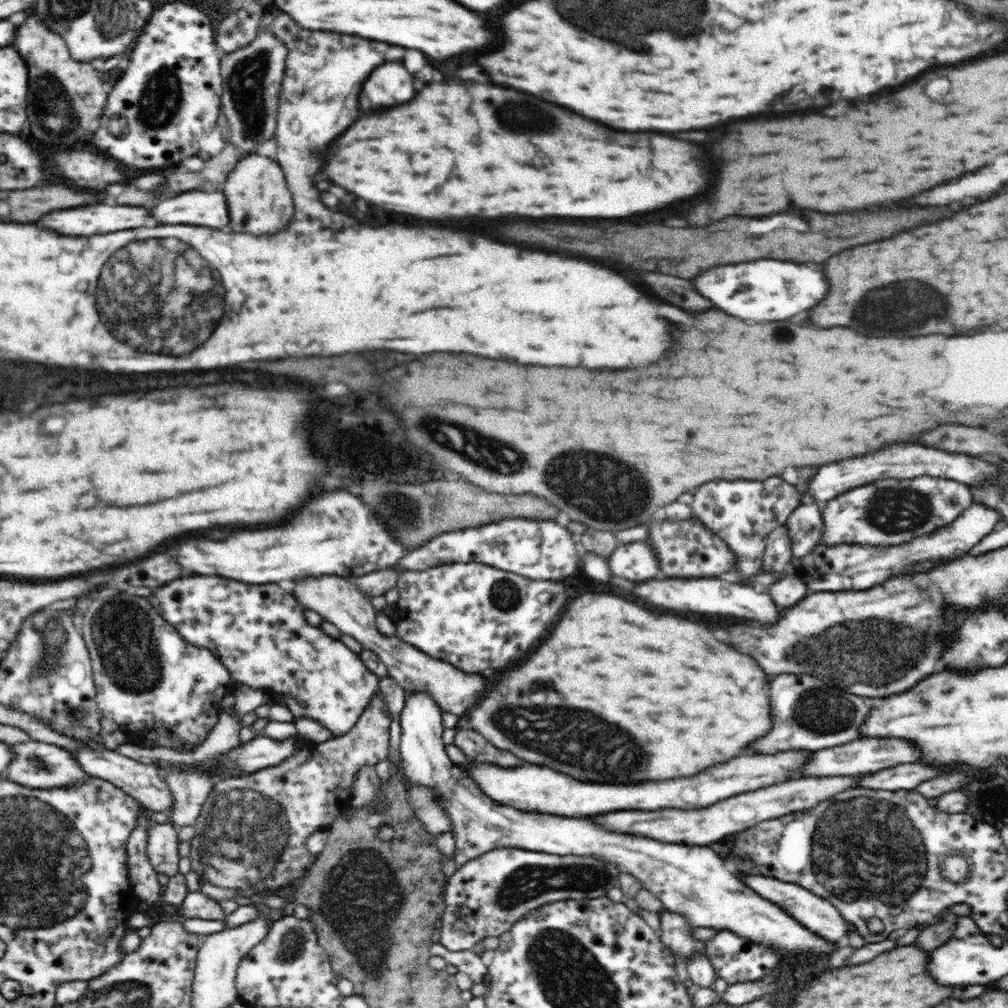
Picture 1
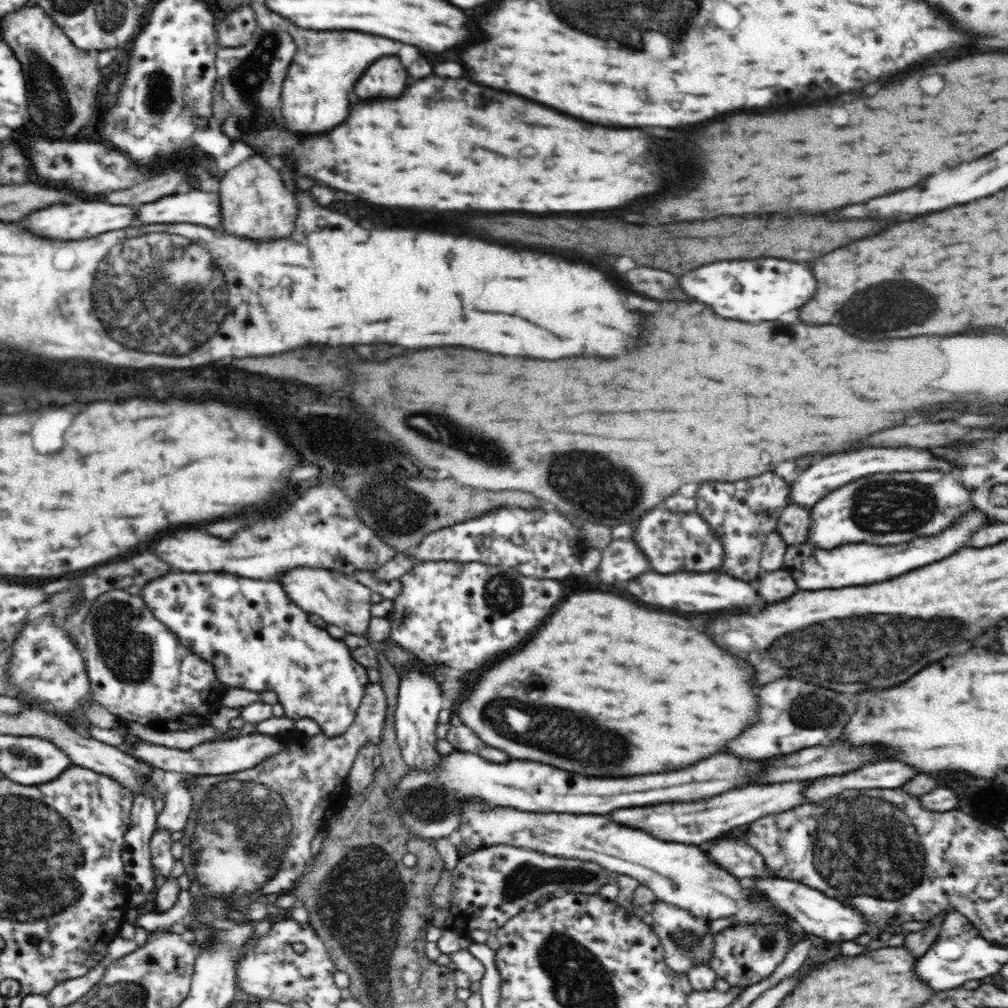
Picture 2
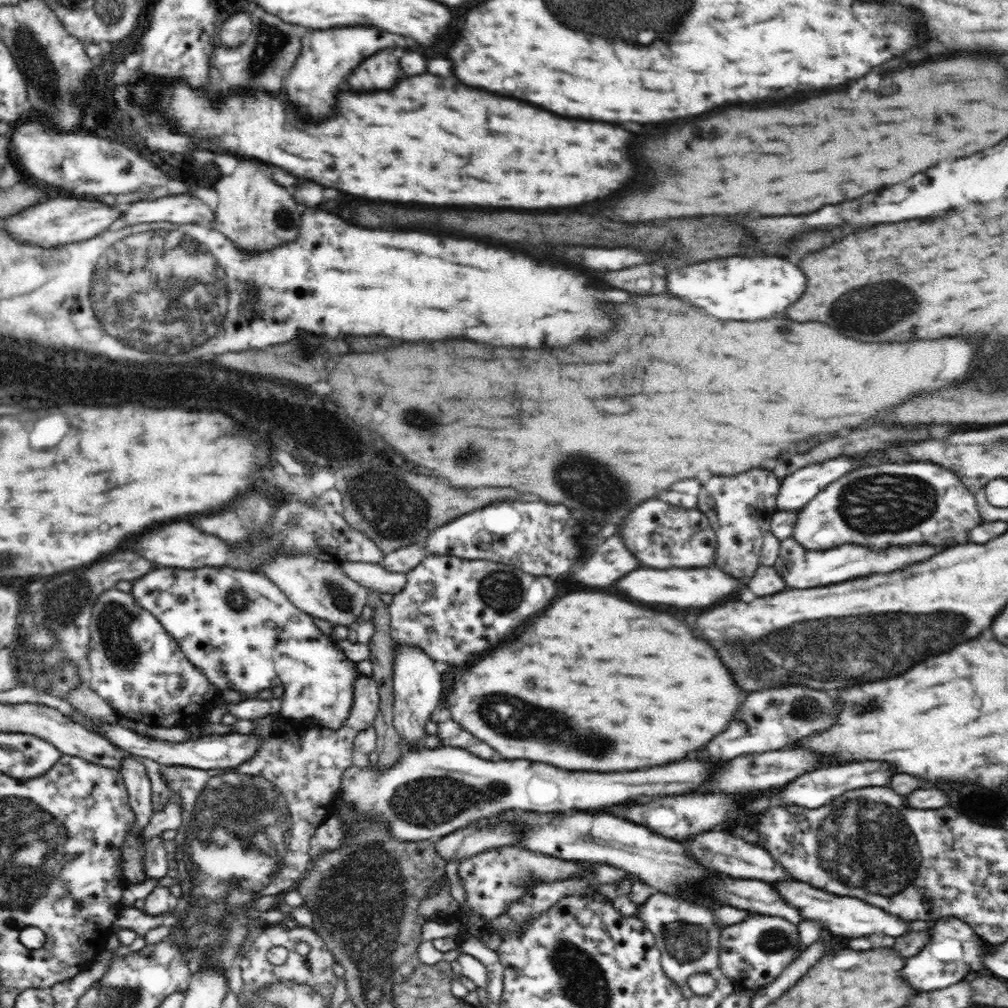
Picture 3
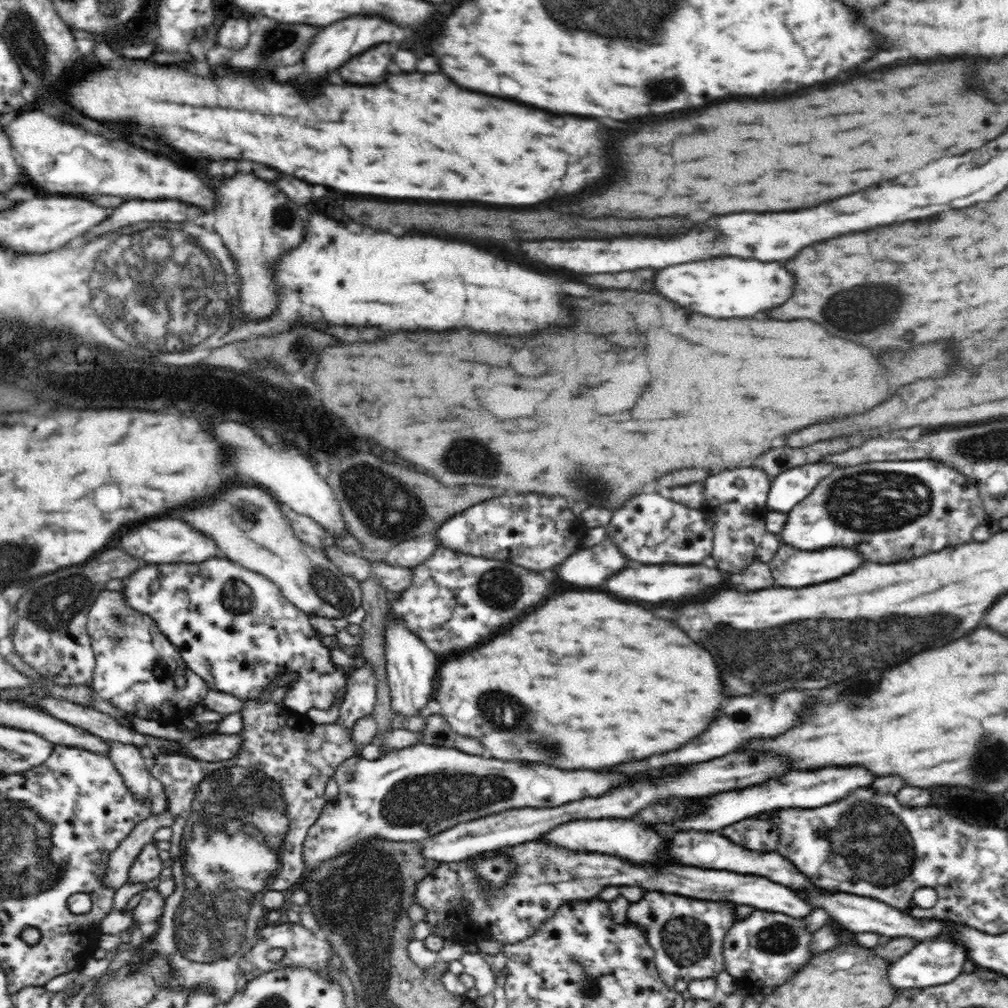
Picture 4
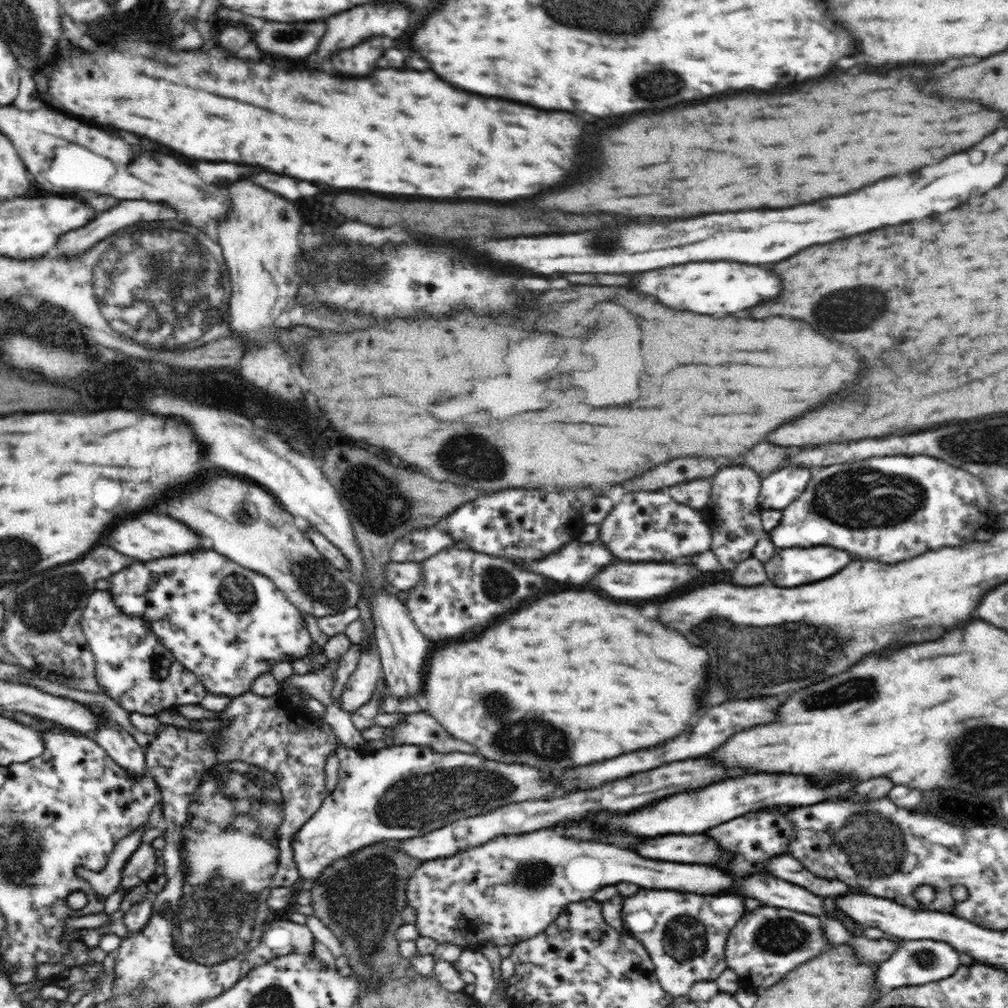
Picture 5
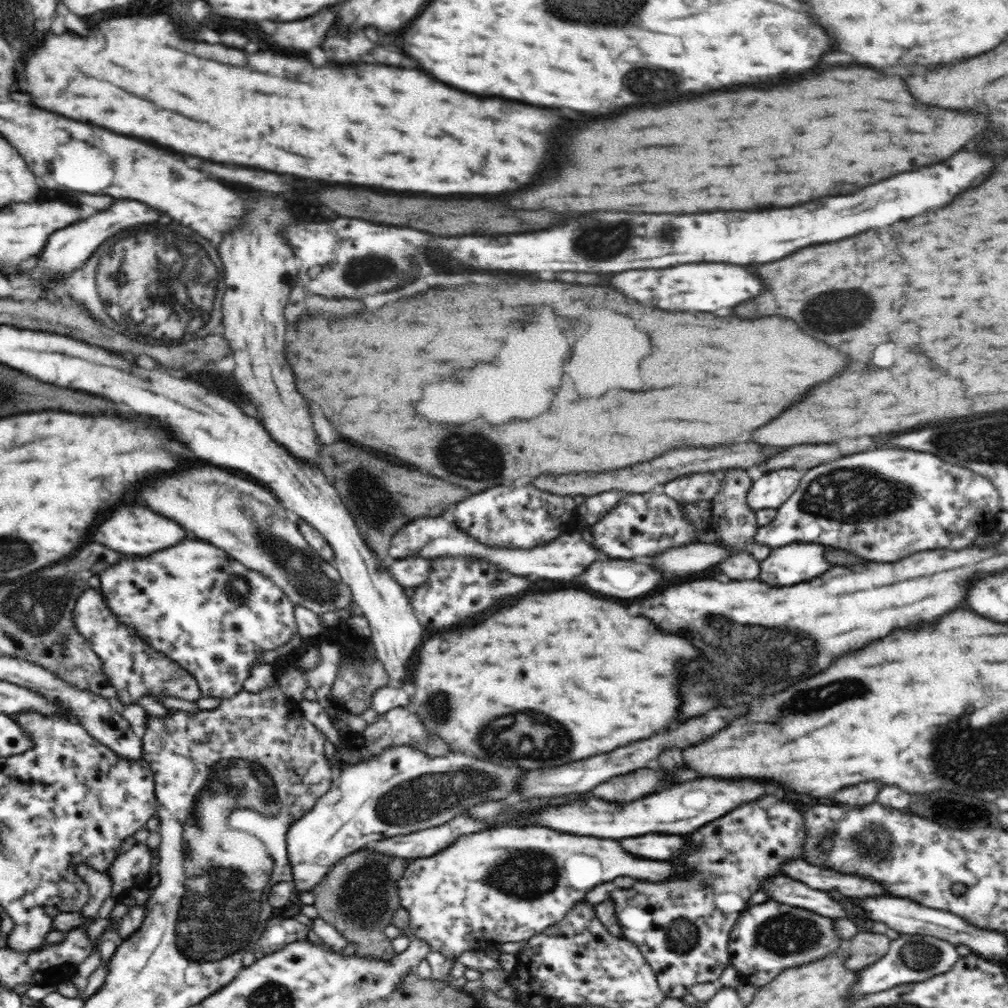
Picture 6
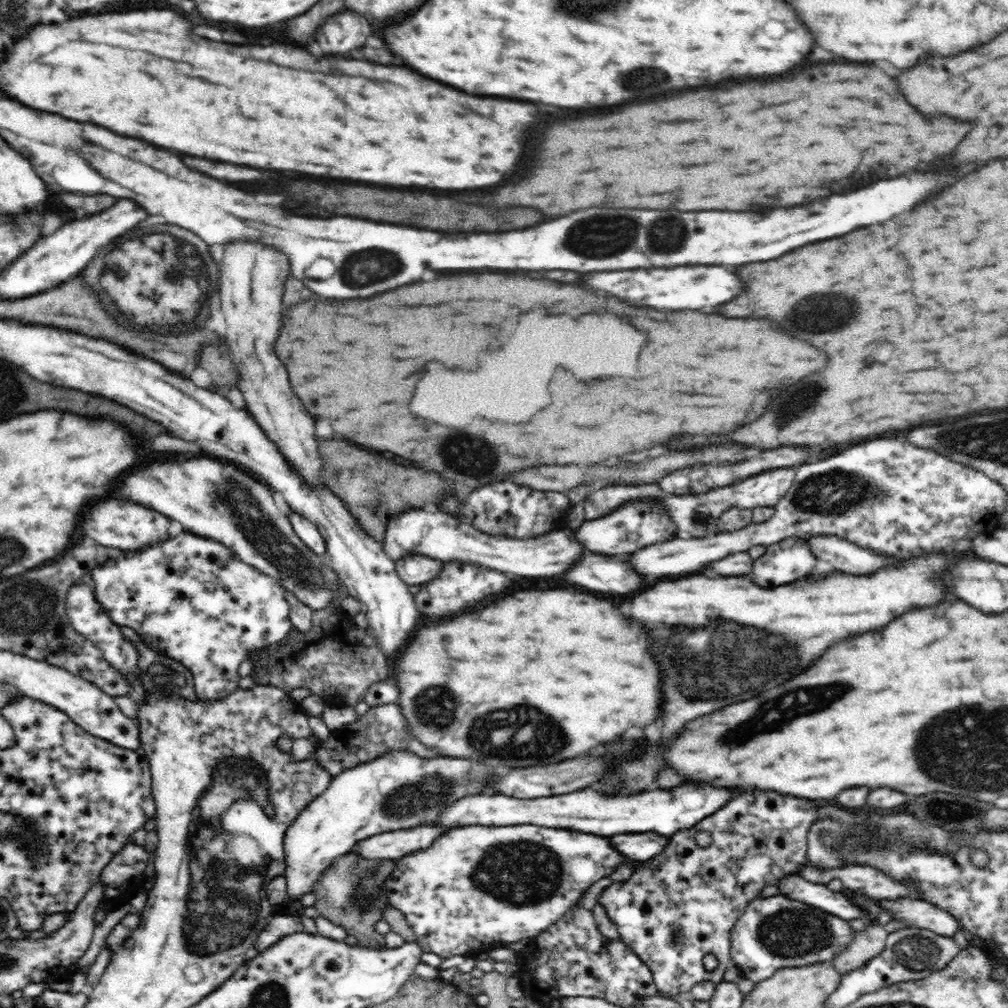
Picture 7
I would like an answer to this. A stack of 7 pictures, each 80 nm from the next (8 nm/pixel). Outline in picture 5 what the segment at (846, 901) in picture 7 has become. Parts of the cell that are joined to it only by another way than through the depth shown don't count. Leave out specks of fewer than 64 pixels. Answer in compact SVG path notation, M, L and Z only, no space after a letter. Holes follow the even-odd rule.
M542 828L536 832L496 836L486 844L460 850L454 856L423 861L414 870L414 874L410 876L411 880L406 885L406 899L408 899L408 905L417 912L414 924L419 928L420 936L434 939L438 944L452 942L456 946L473 950L479 950L487 942L493 942L497 947L515 945L546 930L567 904L592 899L596 891L603 887L628 883L644 889L695 892L696 894L718 894L718 892L734 889L737 894L743 894L745 898L755 898L764 906L785 908L818 917L825 916L822 912L820 896L769 873L734 877L720 867L647 859L638 854L632 854L630 850L616 848L613 844L612 846L592 844L592 842L578 844L574 840L562 838L554 830L558 829Z

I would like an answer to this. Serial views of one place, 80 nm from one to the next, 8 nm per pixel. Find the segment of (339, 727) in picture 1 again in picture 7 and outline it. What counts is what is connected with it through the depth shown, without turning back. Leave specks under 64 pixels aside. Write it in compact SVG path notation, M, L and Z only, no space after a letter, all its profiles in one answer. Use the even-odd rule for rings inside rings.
M172 537L142 551L119 553L90 573L96 601L119 627L132 628L154 652L181 662L192 672L199 699L216 700L239 692L238 668L250 651L280 643L293 630L286 591L275 579L242 562L229 548L209 538Z

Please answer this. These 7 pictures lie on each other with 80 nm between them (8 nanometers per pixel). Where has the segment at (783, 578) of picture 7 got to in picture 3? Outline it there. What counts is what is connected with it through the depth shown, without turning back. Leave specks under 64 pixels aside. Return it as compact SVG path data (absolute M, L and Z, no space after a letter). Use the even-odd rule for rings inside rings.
M794 538L781 540L781 548L774 562L774 569L784 577L787 588L804 589L838 584L854 578L864 578L868 574L881 572L894 572L900 568L906 568L914 562L922 562L938 554L940 550L936 545L904 545L888 547L887 549L874 549L862 545L846 543L829 549L810 550L804 548Z

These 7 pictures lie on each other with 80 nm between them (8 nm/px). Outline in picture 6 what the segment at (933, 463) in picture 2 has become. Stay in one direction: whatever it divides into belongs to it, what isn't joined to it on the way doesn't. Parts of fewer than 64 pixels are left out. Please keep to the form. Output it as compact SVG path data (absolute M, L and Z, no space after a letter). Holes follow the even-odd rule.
M781 468L760 475L748 488L748 505L753 511L780 508L798 488L800 478L802 471L795 468Z

